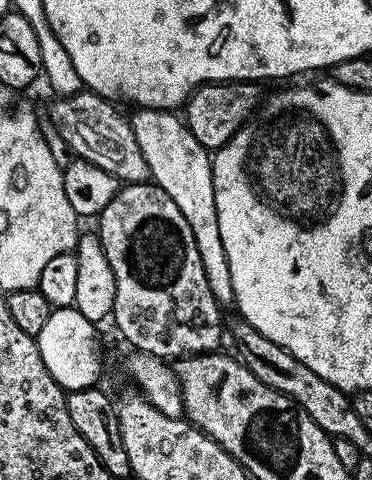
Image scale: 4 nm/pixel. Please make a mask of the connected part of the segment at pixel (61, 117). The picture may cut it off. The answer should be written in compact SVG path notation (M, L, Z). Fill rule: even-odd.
M83 92L73 94L71 98L58 98L55 103L50 110L49 121L56 132L60 132L64 144L68 144L71 155L96 164L96 168L104 168L104 172L122 184L145 182L151 177L127 115L122 115L111 99L102 98L93 92Z

